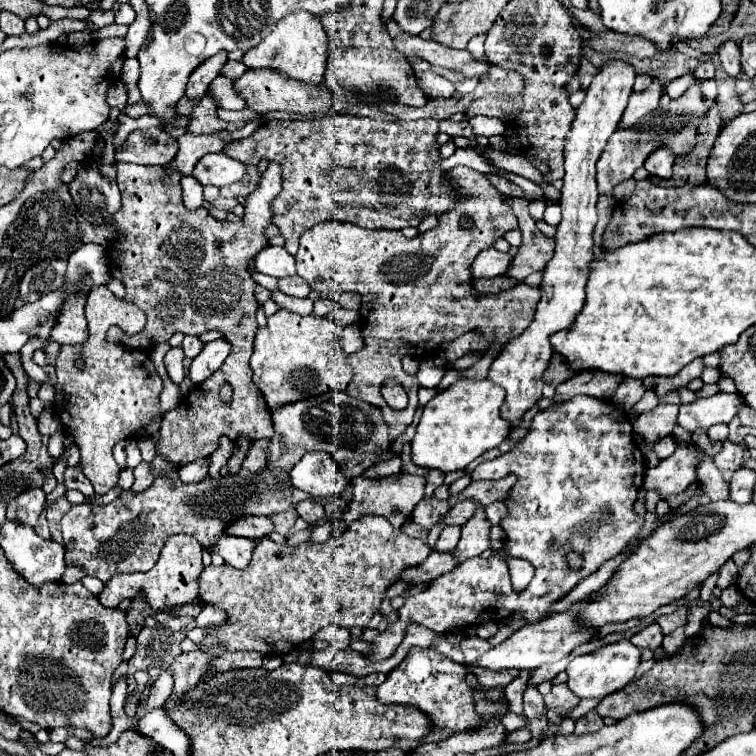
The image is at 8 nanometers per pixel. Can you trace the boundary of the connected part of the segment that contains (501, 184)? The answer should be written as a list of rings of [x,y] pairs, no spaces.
[[[486,174],[486,178],[488,178],[488,180],[496,186],[496,190],[500,190],[502,194],[506,194],[506,196],[522,196],[522,198],[524,198],[522,190],[520,190],[516,184],[512,184],[512,182],[508,182],[508,180],[496,176],[496,174]]]

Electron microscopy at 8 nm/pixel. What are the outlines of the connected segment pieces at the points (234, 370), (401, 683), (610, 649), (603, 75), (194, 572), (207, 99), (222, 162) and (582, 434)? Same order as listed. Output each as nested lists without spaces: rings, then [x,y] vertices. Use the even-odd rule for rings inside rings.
[[[116,162],[118,168],[118,188],[122,194],[122,208],[116,214],[116,222],[112,222],[124,238],[116,244],[112,242],[110,252],[110,274],[112,278],[122,280],[126,286],[124,300],[134,302],[144,314],[146,314],[146,326],[142,332],[130,336],[118,326],[112,326],[108,330],[108,342],[124,342],[128,348],[136,350],[150,350],[152,346],[170,340],[172,334],[200,334],[208,330],[220,330],[224,332],[224,338],[232,342],[232,356],[224,360],[220,370],[216,370],[210,378],[204,380],[204,384],[198,384],[192,388],[192,392],[180,402],[178,408],[170,410],[162,418],[160,428],[160,448],[158,452],[168,456],[176,466],[184,466],[188,462],[194,462],[198,458],[210,456],[216,448],[222,436],[228,436],[230,440],[236,440],[238,436],[248,436],[252,440],[256,438],[272,438],[274,426],[270,418],[270,410],[258,390],[258,386],[252,380],[250,370],[250,356],[254,348],[254,336],[258,332],[256,322],[256,280],[252,278],[250,266],[260,250],[268,246],[268,238],[264,236],[266,228],[272,224],[272,200],[282,192],[282,166],[278,162],[270,162],[268,170],[260,176],[260,182],[256,184],[254,192],[246,198],[246,214],[242,222],[220,222],[216,220],[206,208],[188,210],[182,200],[182,174],[172,172],[164,166],[140,166],[140,164],[128,164],[128,162]],[[228,382],[234,388],[234,400],[232,404],[224,404],[218,398],[218,388]]]
[[[410,648],[408,656],[378,686],[378,700],[386,704],[416,706],[432,718],[432,734],[424,742],[438,742],[454,732],[476,728],[480,718],[474,710],[470,674],[466,668],[432,648]]]
[[[618,640],[614,644],[602,646],[596,652],[576,656],[566,668],[566,674],[568,674],[566,684],[580,698],[600,698],[602,700],[604,696],[622,690],[636,676],[636,670],[640,664],[642,664],[640,650],[630,640]]]
[[[608,60],[606,64],[602,64],[592,84],[586,88],[586,98],[578,106],[576,120],[572,124],[572,130],[568,132],[566,146],[564,146],[566,174],[564,174],[564,188],[560,198],[562,222],[558,224],[558,232],[554,236],[556,240],[554,256],[544,266],[544,276],[540,284],[542,298],[538,302],[536,316],[520,336],[512,338],[512,342],[508,342],[508,346],[502,348],[502,352],[494,358],[488,372],[488,378],[506,390],[506,400],[502,404],[502,418],[508,418],[512,426],[516,426],[522,414],[542,398],[542,386],[544,386],[542,374],[552,358],[550,336],[558,330],[568,328],[584,306],[584,286],[594,258],[592,234],[596,226],[596,202],[598,202],[596,162],[608,138],[618,128],[618,122],[632,94],[634,80],[636,80],[636,72],[628,62]]]
[[[176,534],[170,536],[162,548],[162,554],[156,562],[156,566],[148,572],[136,572],[136,574],[116,574],[110,582],[106,582],[104,592],[98,596],[100,604],[106,608],[116,608],[124,598],[134,598],[138,594],[144,594],[148,604],[154,610],[166,610],[184,606],[188,602],[194,602],[198,596],[198,576],[204,570],[202,564],[202,546],[188,534]]]
[[[206,90],[206,94],[198,100],[192,100],[188,96],[184,96],[180,100],[180,106],[176,108],[180,110],[180,114],[192,116],[188,132],[192,134],[210,134],[210,132],[228,129],[230,131],[241,129],[245,126],[245,122],[226,123],[218,118],[218,102],[216,98],[210,94],[210,90]]]
[[[208,154],[196,164],[192,176],[202,186],[214,184],[222,188],[234,182],[242,182],[246,178],[246,164],[230,158],[228,154]]]
[[[574,396],[566,402],[552,404],[550,408],[540,410],[530,424],[528,434],[508,454],[502,454],[490,462],[482,462],[472,472],[472,480],[498,480],[508,474],[518,476],[518,482],[510,488],[508,498],[504,502],[508,506],[508,516],[502,518],[500,526],[504,528],[508,540],[502,552],[492,554],[490,558],[480,558],[480,556],[468,558],[468,562],[464,564],[460,562],[454,570],[436,578],[428,586],[428,590],[408,596],[406,604],[398,610],[400,620],[388,626],[372,642],[374,648],[368,660],[378,662],[378,660],[388,658],[402,642],[408,622],[418,622],[438,634],[444,634],[448,630],[462,630],[466,626],[478,626],[488,620],[500,622],[512,616],[514,612],[522,612],[528,622],[542,620],[552,604],[564,598],[582,578],[594,574],[606,560],[620,554],[638,536],[638,532],[644,526],[644,516],[634,514],[634,502],[642,486],[644,472],[646,472],[646,460],[632,438],[630,418],[614,402],[592,398],[592,396]],[[568,550],[576,550],[584,554],[584,568],[580,572],[574,572],[566,566],[564,554]],[[502,554],[526,558],[534,566],[536,570],[534,578],[530,586],[524,588],[522,592],[516,592],[512,588],[508,566]]]

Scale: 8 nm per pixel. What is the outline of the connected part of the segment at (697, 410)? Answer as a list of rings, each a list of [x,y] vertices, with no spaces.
[[[718,392],[710,398],[696,398],[690,404],[680,404],[678,424],[690,432],[708,430],[716,422],[730,422],[732,416],[738,414],[740,406],[744,404],[742,394],[726,394]]]

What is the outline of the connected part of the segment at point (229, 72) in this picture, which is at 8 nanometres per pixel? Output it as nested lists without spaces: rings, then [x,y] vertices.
[[[228,60],[226,64],[224,64],[224,68],[220,70],[220,74],[224,74],[224,76],[228,76],[228,78],[240,78],[240,74],[244,74],[248,68],[244,66],[244,62],[232,62],[232,60]]]

